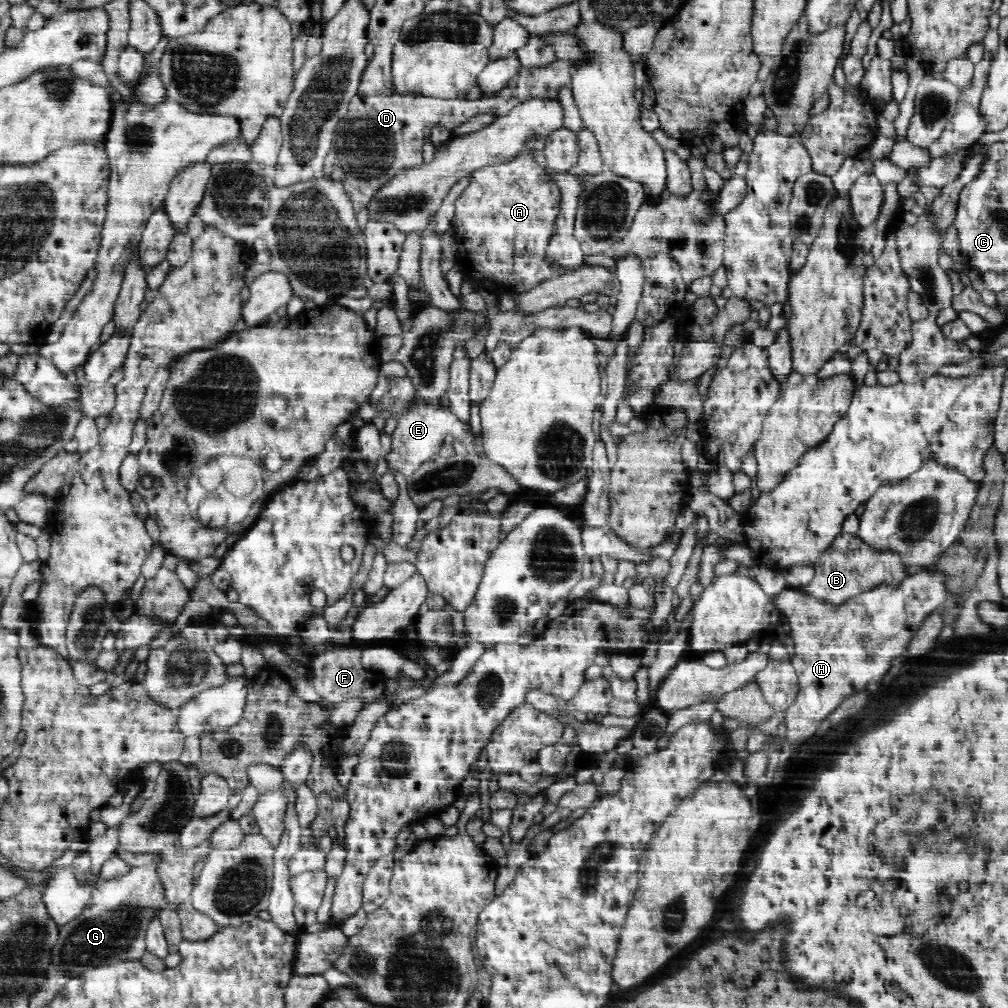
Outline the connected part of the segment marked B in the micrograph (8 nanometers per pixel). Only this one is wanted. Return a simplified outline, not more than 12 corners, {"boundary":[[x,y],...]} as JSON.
{"boundary":[[840,532],[797,588],[832,609],[900,586],[912,563]]}

